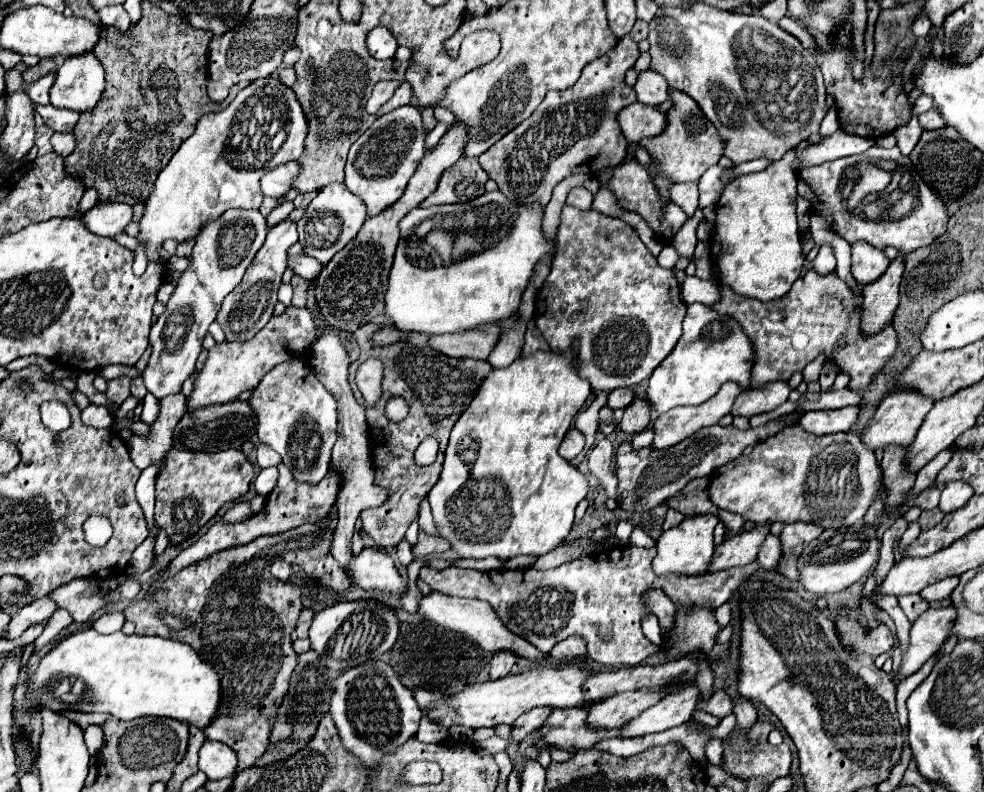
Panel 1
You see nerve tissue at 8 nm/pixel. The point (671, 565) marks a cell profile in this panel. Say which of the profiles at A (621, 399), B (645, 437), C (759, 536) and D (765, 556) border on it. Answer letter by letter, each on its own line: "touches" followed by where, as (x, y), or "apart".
A: apart
B: apart
C: touches (712, 559)
D: apart

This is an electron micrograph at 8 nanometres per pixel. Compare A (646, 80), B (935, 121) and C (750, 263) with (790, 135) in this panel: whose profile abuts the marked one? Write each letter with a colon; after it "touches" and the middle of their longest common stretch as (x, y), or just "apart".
A: touches (661, 75)
B: apart
C: touches (783, 155)

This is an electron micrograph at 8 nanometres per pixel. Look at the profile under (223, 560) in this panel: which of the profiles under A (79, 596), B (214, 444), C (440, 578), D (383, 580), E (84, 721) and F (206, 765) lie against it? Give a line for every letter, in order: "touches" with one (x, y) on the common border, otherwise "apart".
A: apart
B: apart
C: apart
D: touches (349, 577)
E: apart
F: touches (229, 747)

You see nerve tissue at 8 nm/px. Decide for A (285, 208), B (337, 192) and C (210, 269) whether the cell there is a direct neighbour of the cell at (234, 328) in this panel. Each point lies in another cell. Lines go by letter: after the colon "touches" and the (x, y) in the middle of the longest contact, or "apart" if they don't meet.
A: touches (278, 223)
B: touches (297, 232)
C: touches (243, 275)

